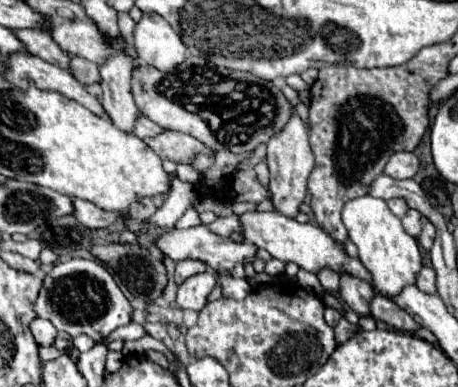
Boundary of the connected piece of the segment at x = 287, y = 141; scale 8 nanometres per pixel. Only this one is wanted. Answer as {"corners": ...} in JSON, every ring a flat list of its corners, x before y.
{"corners":[[292,113,288,123,276,133,272,135,272,139,268,141,268,155,266,155,266,163,270,169,270,195,272,195,272,205,274,211,286,215,286,217,296,217,300,211,300,203,304,201,308,187,308,175,314,167,314,155,308,143,308,133,306,127,302,123,302,119,298,117,298,113]]}

